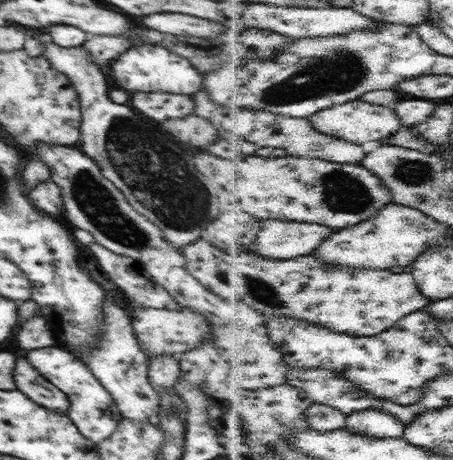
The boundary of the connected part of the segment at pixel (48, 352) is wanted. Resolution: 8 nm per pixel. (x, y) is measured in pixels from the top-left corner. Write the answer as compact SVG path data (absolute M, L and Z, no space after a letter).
M63 346L37 348L29 350L26 355L29 363L45 375L49 383L57 386L69 400L68 418L76 428L93 443L99 444L113 435L122 418L113 396L95 379L93 372L83 363L75 353L64 349Z

